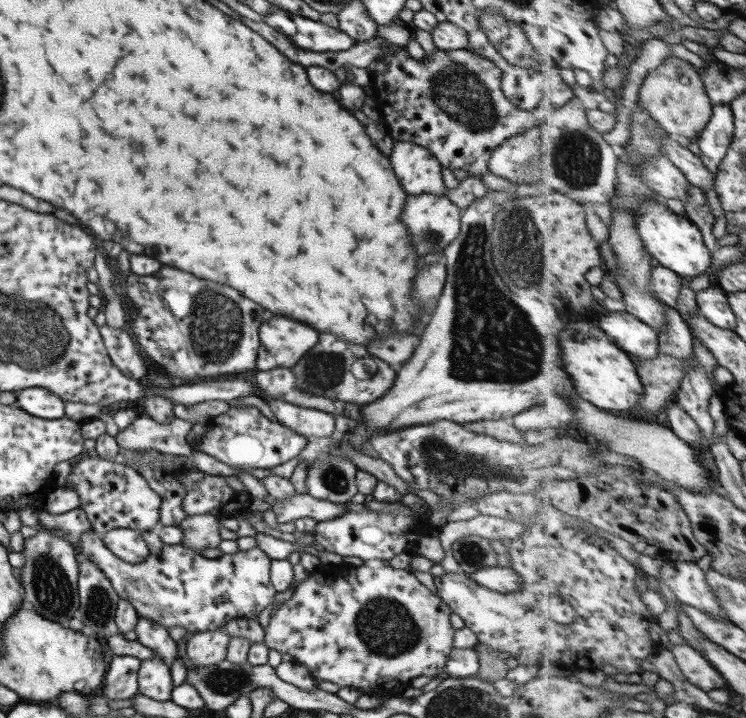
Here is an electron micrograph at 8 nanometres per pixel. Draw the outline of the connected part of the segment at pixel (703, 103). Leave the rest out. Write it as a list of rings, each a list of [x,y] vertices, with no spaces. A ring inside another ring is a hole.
[[[673,55],[643,80],[639,94],[641,106],[675,137],[684,135],[688,138],[700,138],[715,115],[715,107],[706,90],[703,74],[698,72],[696,66]]]

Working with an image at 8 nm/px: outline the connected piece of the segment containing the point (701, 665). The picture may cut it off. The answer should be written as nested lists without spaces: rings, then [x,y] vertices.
[[[688,642],[673,645],[671,652],[692,684],[708,692],[729,687],[729,682],[723,673],[713,665],[705,654],[701,654]]]

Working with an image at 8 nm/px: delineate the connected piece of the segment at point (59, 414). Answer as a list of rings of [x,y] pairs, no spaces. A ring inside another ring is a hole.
[[[24,388],[16,393],[15,406],[32,416],[56,420],[65,416],[65,403],[57,394],[47,388]]]

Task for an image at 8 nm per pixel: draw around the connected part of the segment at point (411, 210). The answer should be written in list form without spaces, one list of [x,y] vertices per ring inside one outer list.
[[[424,193],[406,197],[400,220],[404,222],[410,240],[414,240],[416,254],[418,256],[426,256],[426,254],[443,251],[459,235],[461,213],[461,208],[456,206],[444,194],[433,195],[432,193]]]

